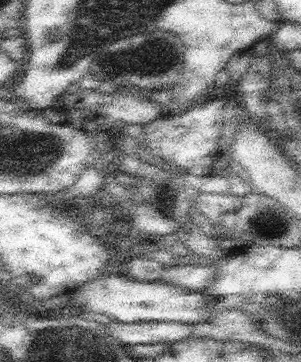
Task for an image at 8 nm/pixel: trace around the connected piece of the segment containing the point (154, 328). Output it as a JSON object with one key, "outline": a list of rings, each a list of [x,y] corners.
{"outline":[[[142,321],[142,323],[114,323],[112,335],[128,345],[151,343],[173,344],[191,335],[193,325],[174,321]]]}

